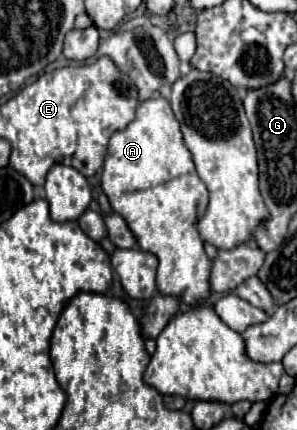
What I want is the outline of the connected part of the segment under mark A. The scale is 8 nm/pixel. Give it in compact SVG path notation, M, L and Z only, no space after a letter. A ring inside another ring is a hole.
M164 97L142 101L136 109L134 121L126 129L116 131L110 137L108 153L106 153L104 167L102 167L102 191L106 193L114 213L122 215L130 231L134 231L134 237L140 249L150 251L158 257L160 265L158 265L156 283L160 291L172 293L180 297L180 301L186 301L188 305L204 301L210 289L208 277L210 277L212 261L204 253L204 243L198 235L196 223L198 223L198 215L202 215L208 205L208 191L196 173L188 147L184 145L180 123L172 113L170 101L166 101Z

